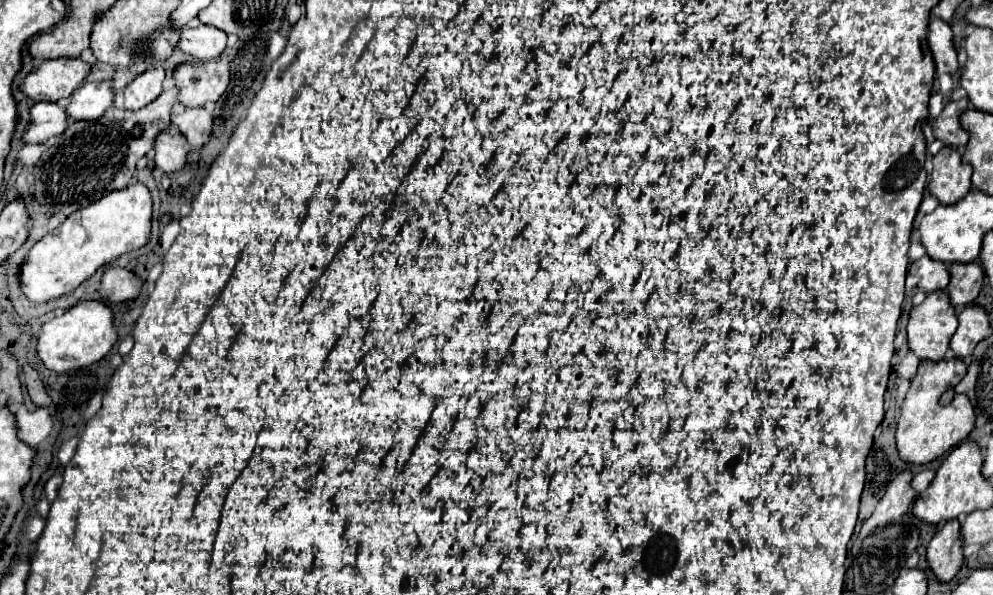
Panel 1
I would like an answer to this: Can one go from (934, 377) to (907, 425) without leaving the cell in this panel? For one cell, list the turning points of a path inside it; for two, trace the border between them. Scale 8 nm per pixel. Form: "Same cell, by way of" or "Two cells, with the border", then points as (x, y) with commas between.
Same cell, by way of (923, 402)

